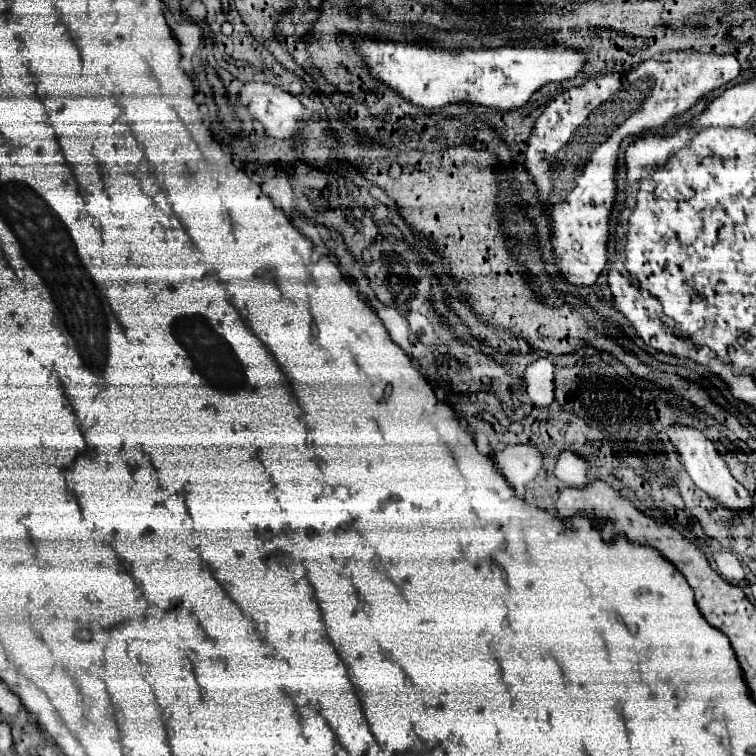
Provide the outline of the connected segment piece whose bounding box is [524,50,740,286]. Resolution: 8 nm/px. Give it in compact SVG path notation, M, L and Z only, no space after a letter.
M662 52L632 66L628 72L600 74L578 88L570 88L554 96L540 118L532 126L528 148L524 152L524 168L532 176L538 190L538 204L546 206L550 220L550 244L558 264L558 274L574 286L592 286L606 268L608 218L614 208L616 194L616 162L618 148L626 136L636 136L644 130L660 128L670 118L686 112L704 94L722 88L734 80L740 64L734 54L706 54L706 52Z

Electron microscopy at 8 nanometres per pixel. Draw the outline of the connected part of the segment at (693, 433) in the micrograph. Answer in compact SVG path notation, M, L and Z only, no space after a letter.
M670 426L668 428L668 436L672 438L678 454L680 454L680 460L686 468L686 472L690 474L692 482L710 498L714 500L716 504L720 504L724 510L732 510L732 512L746 512L746 514L752 514L754 512L754 500L752 496L748 494L748 490L734 480L734 476L730 474L724 458L718 454L716 446L706 440L706 436L696 430L696 428L686 428L686 426Z

